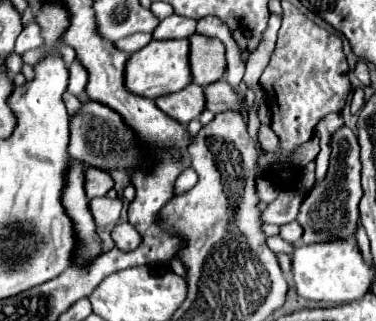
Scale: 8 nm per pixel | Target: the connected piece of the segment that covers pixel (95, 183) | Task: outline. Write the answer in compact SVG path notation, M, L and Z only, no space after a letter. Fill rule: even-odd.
M96 167L86 169L86 195L90 199L106 195L114 187L114 179L108 171L98 171Z

